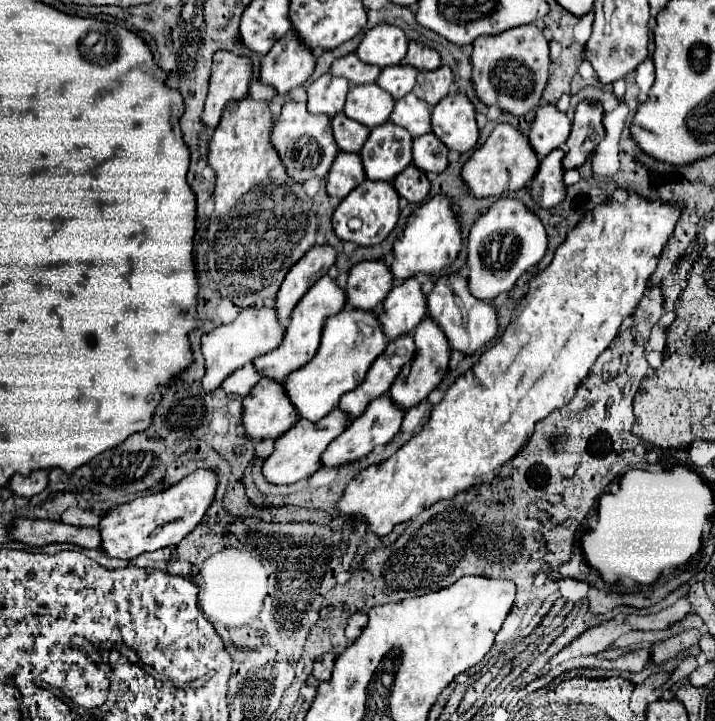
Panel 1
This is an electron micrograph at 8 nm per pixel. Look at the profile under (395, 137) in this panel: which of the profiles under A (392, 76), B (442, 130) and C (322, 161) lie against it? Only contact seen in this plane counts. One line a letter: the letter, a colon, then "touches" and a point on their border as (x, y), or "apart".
A: apart
B: apart
C: apart

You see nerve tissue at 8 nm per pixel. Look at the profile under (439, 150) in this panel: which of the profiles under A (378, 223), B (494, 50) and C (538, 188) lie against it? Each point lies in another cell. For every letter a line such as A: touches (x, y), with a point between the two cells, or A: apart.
A: apart
B: apart
C: apart

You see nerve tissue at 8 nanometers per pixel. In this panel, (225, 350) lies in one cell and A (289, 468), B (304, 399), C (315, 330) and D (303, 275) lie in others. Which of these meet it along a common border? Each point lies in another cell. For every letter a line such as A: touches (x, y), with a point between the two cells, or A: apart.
A: apart
B: apart
C: touches (275, 347)
D: touches (278, 318)

